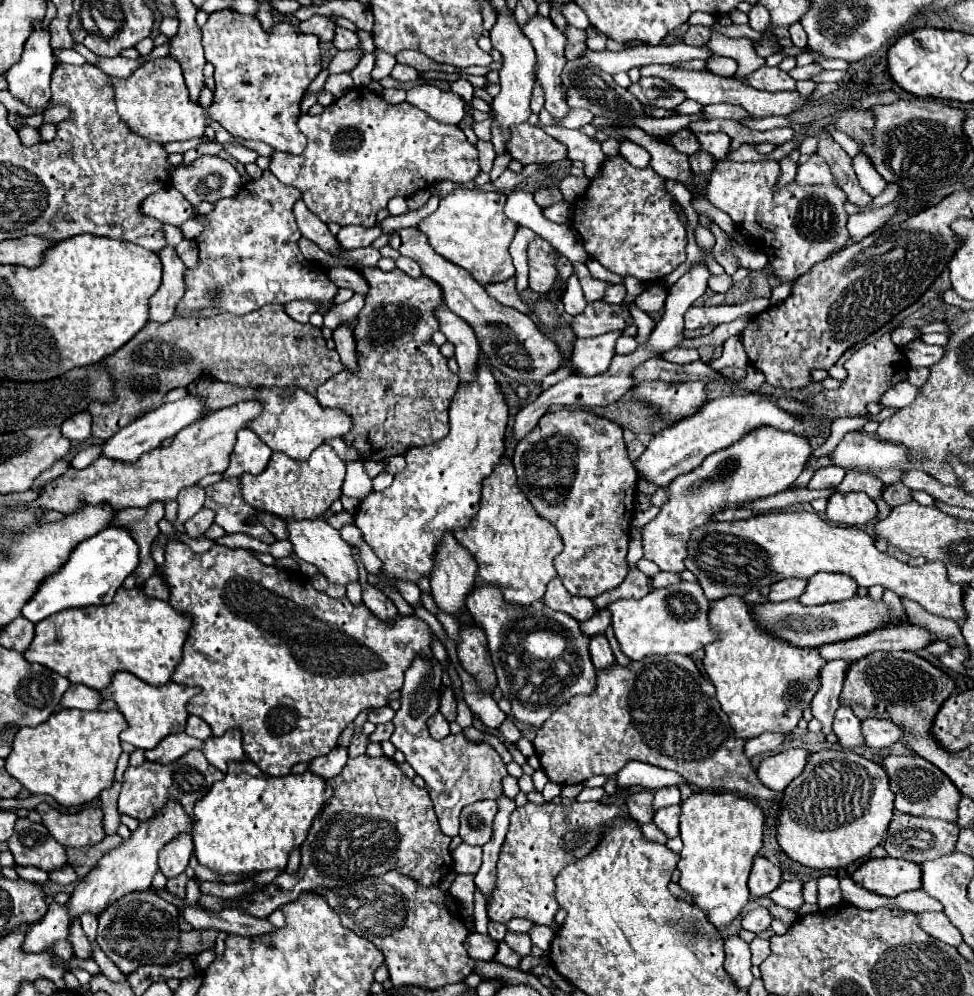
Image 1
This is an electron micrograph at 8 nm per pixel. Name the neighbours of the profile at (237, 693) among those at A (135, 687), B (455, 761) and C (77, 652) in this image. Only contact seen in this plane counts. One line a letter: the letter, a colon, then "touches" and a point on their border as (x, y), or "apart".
A: touches (190, 698)
B: touches (411, 665)
C: touches (187, 634)

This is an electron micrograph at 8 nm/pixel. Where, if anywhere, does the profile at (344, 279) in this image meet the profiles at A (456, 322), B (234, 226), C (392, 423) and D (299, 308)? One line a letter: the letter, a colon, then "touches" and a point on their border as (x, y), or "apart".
A: apart
B: touches (330, 278)
C: touches (363, 278)
D: apart

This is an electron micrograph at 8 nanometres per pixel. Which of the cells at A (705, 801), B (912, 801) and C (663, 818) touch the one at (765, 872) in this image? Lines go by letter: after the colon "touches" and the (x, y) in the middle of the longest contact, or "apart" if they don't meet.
A: touches (748, 876)
B: apart
C: apart

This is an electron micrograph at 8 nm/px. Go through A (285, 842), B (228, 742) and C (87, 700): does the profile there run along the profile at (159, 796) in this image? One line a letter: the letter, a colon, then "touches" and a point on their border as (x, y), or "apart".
A: touches (205, 794)
B: touches (210, 762)
C: apart

